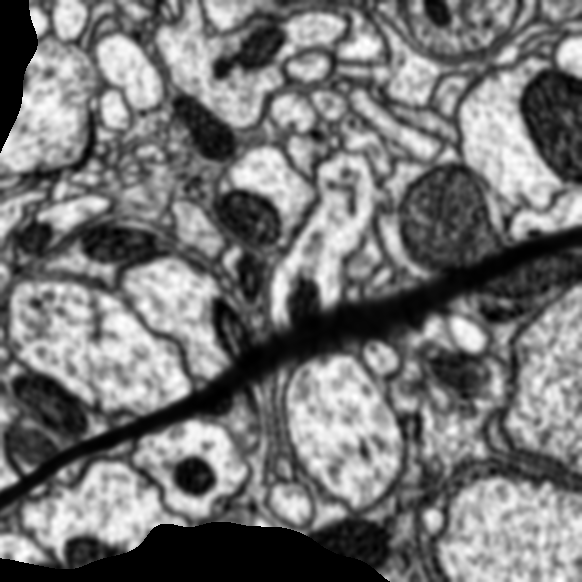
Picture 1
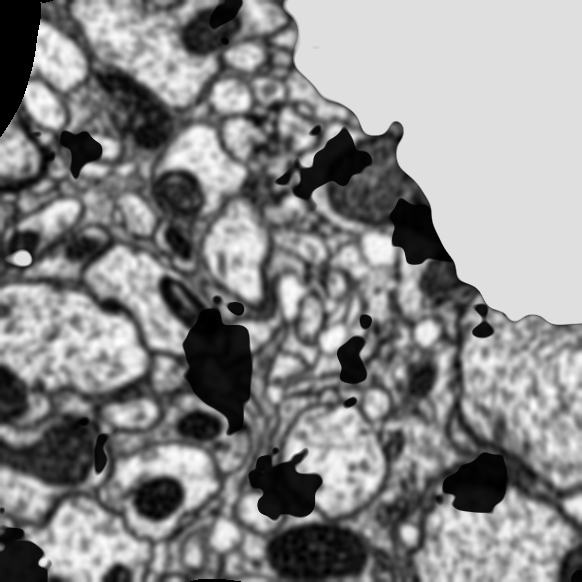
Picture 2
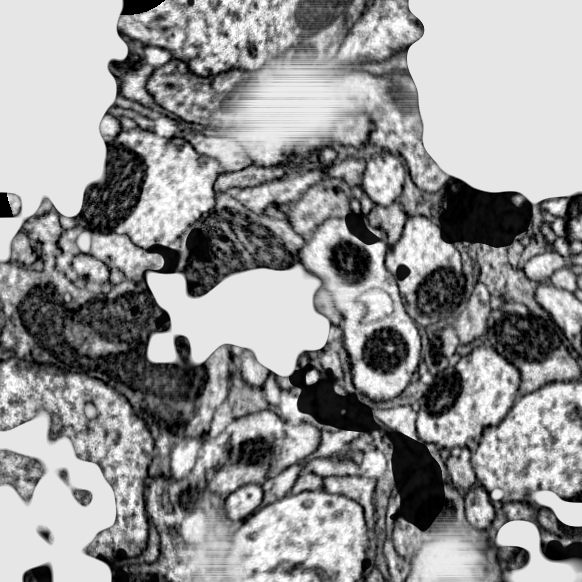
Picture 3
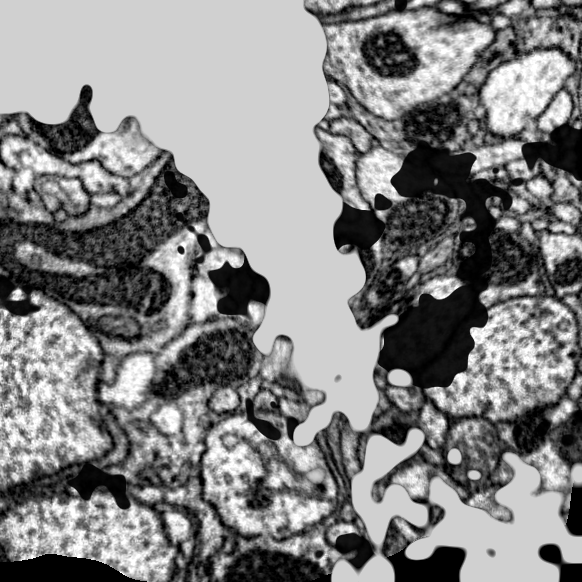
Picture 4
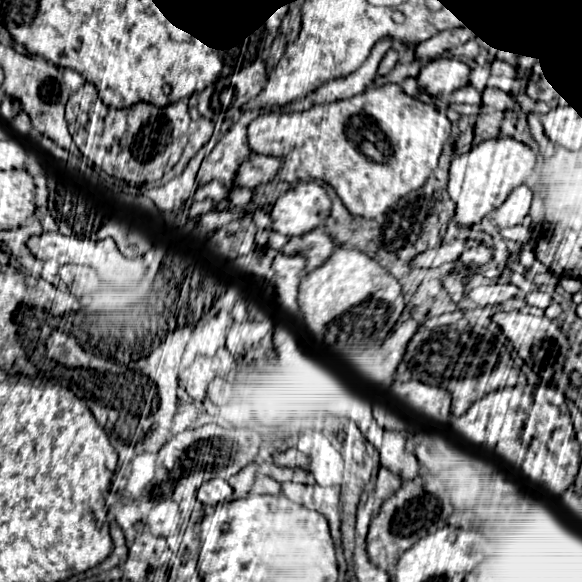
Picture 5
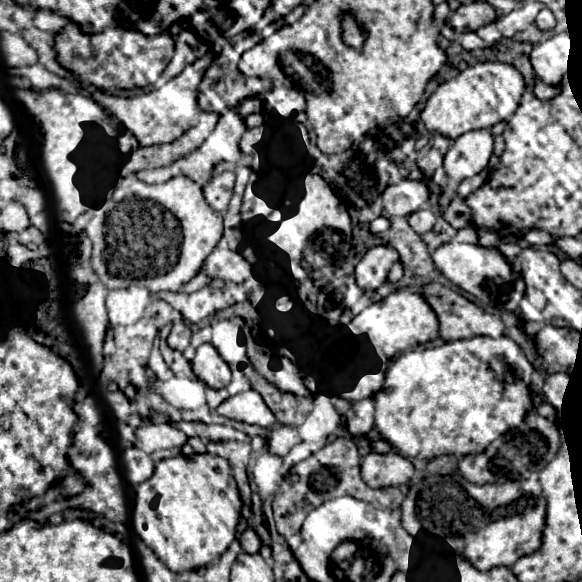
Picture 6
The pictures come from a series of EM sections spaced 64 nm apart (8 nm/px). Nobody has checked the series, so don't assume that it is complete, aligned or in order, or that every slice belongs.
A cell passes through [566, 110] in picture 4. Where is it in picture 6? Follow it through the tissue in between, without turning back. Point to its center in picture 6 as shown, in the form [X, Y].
[469, 156]

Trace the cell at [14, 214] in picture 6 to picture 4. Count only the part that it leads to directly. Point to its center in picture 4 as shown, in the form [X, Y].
[58, 194]

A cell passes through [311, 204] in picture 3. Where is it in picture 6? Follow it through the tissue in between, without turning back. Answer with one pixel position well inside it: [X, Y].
[220, 191]

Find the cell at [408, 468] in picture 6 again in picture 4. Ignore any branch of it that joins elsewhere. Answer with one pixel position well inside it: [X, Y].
[434, 425]

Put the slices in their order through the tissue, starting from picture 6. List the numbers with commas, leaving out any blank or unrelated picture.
6, 2, 1, 3, 5, 4

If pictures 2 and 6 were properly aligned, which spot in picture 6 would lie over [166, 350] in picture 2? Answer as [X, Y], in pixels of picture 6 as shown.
[363, 400]

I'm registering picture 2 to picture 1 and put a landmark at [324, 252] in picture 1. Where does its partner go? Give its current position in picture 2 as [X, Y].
[249, 211]

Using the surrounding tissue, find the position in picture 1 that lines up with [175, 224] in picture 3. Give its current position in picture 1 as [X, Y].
[506, 187]

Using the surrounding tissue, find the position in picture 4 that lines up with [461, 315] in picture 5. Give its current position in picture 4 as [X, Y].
[502, 223]

